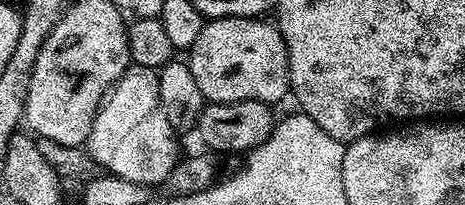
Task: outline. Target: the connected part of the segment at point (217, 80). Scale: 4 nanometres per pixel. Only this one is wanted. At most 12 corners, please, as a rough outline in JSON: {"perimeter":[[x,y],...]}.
{"perimeter":[[211,19],[188,48],[203,100],[290,91],[273,22]]}

